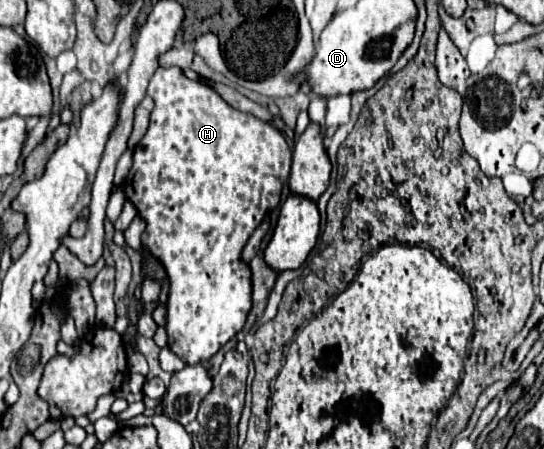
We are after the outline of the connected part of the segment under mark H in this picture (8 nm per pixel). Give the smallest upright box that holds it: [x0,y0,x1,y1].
[127,67,291,365]

